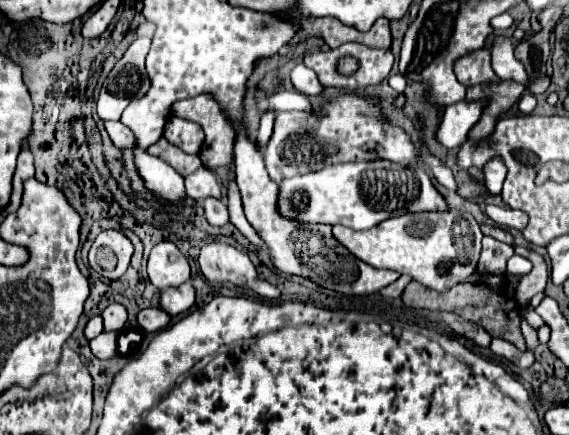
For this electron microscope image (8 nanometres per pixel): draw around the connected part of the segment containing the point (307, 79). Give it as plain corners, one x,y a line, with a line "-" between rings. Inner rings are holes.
298,63
292,69
290,80
296,90
304,94
320,94
322,88
318,88
318,78
315,72
306,67
303,63

